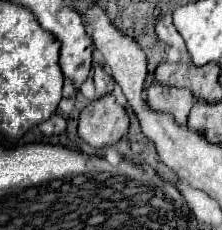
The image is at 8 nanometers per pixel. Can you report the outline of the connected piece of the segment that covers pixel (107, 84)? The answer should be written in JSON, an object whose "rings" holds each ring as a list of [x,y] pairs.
{"rings":[[[95,66],[93,82],[95,82],[95,100],[99,100],[101,96],[107,96],[115,88],[115,80],[111,78],[107,66]]]}

